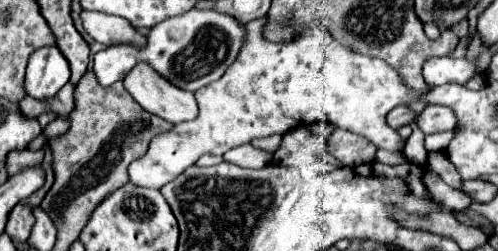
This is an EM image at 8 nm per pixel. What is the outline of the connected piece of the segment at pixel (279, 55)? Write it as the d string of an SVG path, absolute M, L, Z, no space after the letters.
M266 19L250 21L246 25L246 45L242 45L234 65L226 69L226 73L218 81L194 93L200 107L198 117L194 121L178 123L170 131L154 137L154 141L150 141L148 151L142 155L142 159L136 159L130 163L128 167L130 183L138 187L148 187L148 189L160 189L166 183L170 183L174 177L178 177L184 169L194 165L198 157L204 153L224 155L228 149L242 143L250 143L254 137L266 137L272 133L284 135L286 131L298 125L312 125L314 121L326 121L326 123L332 123L334 127L362 135L368 141L372 141L378 149L388 149L388 151L404 149L404 141L400 139L400 135L386 125L386 113L396 105L414 101L418 93L406 87L398 77L398 73L390 65L386 65L386 61L358 55L346 49L344 45L340 45L326 29L318 29L318 27L304 31L300 37L296 37L290 43L270 43L262 37L264 23Z

